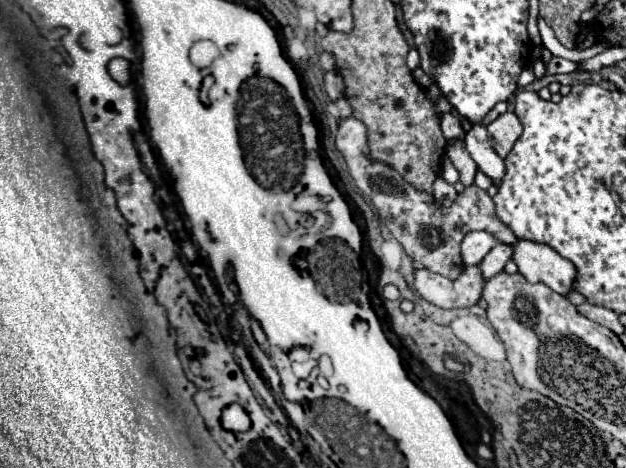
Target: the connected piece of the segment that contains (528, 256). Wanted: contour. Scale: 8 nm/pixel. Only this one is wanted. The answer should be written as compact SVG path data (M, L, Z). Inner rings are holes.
M519 238L513 248L513 262L529 282L545 282L551 290L559 294L571 292L575 280L575 266L563 260L551 246L535 244L533 240Z

